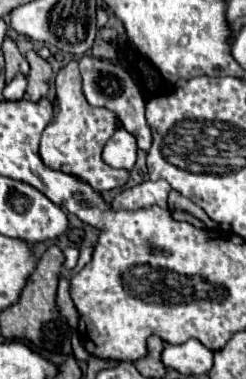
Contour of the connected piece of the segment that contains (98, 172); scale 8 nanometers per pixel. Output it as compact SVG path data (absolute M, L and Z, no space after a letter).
M70 61L56 75L56 99L54 99L54 119L44 129L40 141L40 157L46 167L54 171L64 171L88 183L96 191L108 191L122 187L130 179L130 171L112 169L102 161L102 149L110 135L116 131L118 119L106 107L92 107L82 91L82 77L78 63Z

